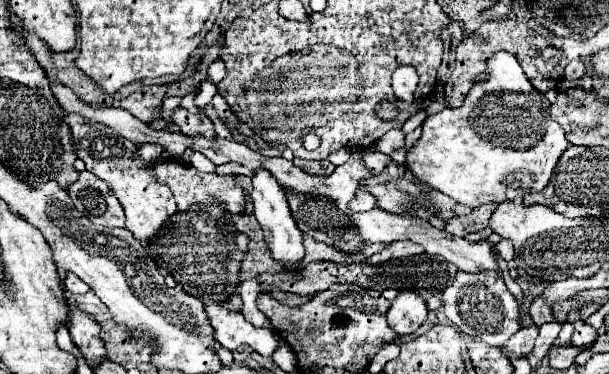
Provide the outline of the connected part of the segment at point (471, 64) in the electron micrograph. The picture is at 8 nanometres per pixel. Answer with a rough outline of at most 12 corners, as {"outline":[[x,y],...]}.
{"outline":[[516,19],[486,21],[456,47],[444,85],[460,107],[500,49],[542,93],[562,83],[560,51]]}

